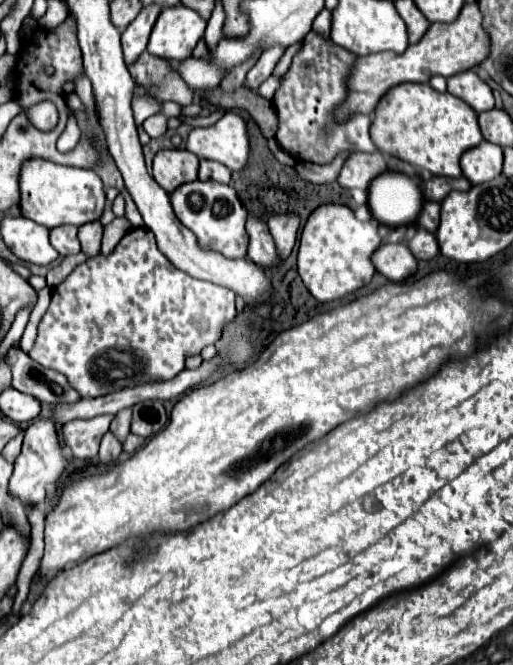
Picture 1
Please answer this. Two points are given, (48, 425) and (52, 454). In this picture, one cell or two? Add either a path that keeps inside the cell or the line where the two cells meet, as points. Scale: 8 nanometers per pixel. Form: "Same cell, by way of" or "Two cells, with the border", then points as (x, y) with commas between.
Same cell, by way of (48, 440)

